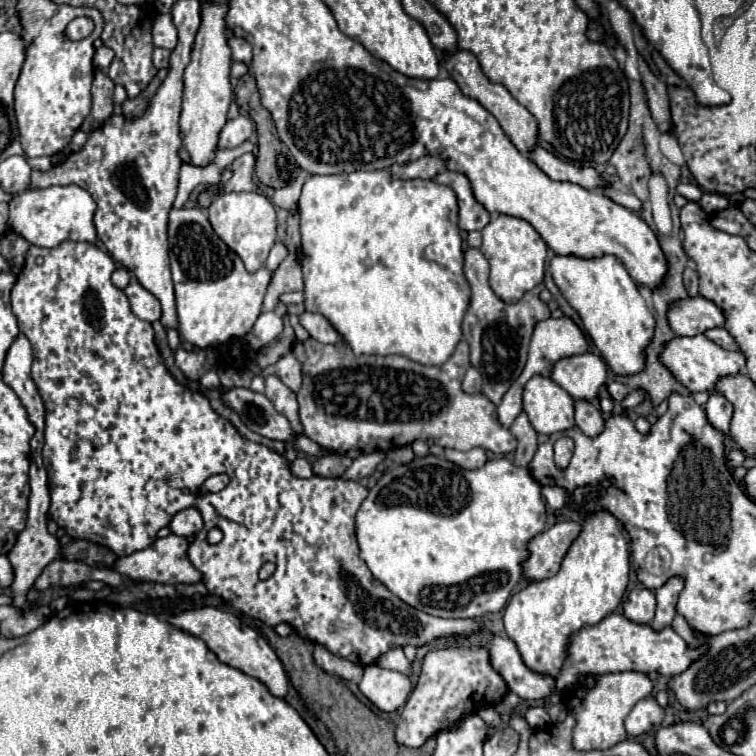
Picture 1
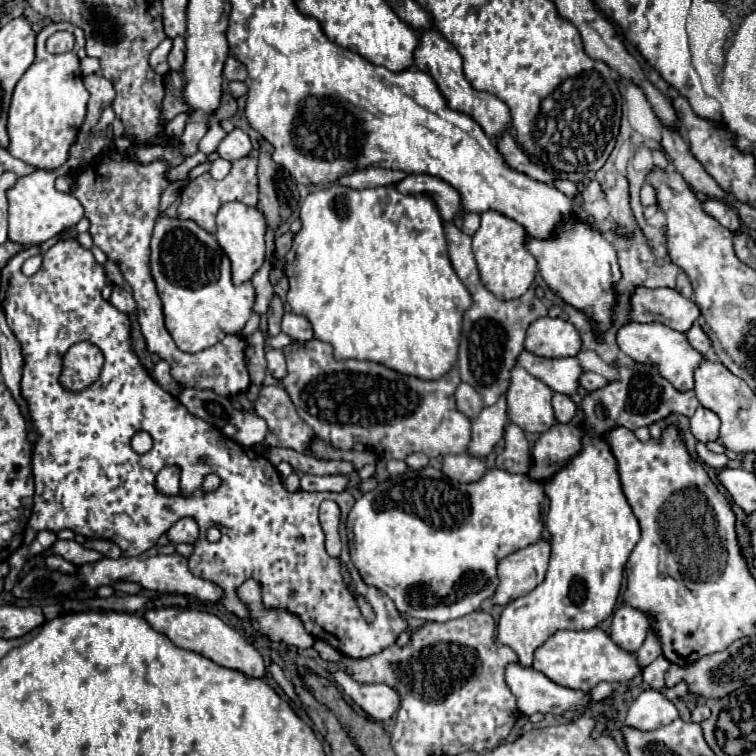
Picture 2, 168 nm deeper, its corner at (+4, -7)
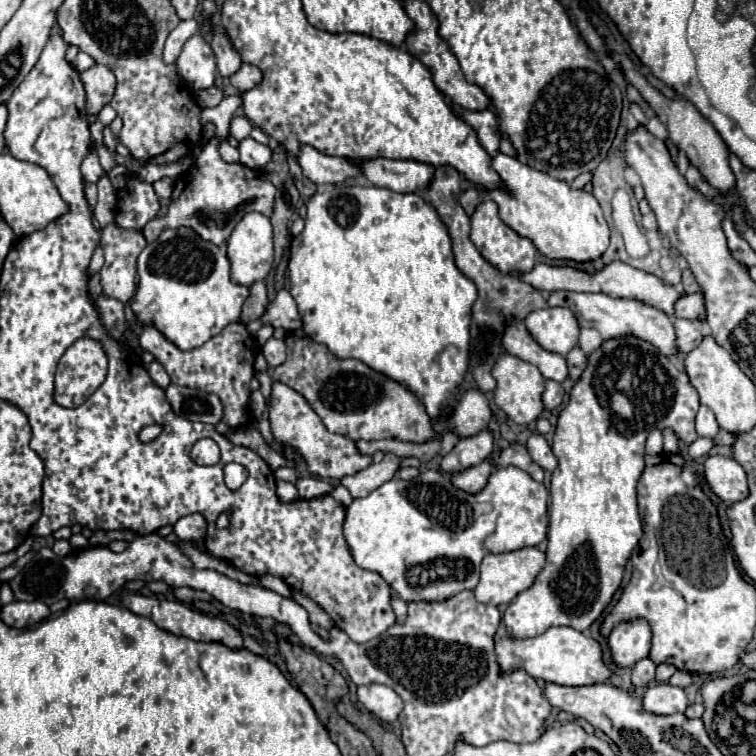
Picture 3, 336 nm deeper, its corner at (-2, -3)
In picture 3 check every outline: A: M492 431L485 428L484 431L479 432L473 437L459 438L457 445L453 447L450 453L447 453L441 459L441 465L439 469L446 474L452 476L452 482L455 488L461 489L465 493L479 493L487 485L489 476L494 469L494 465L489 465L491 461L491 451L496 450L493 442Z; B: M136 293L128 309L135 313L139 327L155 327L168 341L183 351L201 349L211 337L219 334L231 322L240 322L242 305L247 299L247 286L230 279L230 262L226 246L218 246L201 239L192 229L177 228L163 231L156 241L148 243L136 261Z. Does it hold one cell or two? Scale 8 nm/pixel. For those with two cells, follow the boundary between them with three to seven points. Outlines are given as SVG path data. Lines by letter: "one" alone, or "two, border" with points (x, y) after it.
A: two, border (490, 459), (483, 460), (451, 475)
B: one

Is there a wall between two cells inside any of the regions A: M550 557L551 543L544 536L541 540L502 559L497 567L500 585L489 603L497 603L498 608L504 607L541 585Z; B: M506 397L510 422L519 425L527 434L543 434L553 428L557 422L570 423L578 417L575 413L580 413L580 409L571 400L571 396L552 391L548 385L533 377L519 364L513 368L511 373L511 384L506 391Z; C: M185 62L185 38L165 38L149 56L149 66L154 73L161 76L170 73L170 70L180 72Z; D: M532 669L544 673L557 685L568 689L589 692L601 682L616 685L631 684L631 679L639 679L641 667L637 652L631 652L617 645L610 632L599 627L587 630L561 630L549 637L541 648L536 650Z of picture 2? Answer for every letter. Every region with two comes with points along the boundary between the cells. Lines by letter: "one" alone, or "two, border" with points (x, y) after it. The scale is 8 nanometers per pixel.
A: one
B: two, border (554, 392), (551, 404), (554, 416), (558, 421)
C: two, border (172, 38), (171, 46), (166, 56), (170, 69)
D: one

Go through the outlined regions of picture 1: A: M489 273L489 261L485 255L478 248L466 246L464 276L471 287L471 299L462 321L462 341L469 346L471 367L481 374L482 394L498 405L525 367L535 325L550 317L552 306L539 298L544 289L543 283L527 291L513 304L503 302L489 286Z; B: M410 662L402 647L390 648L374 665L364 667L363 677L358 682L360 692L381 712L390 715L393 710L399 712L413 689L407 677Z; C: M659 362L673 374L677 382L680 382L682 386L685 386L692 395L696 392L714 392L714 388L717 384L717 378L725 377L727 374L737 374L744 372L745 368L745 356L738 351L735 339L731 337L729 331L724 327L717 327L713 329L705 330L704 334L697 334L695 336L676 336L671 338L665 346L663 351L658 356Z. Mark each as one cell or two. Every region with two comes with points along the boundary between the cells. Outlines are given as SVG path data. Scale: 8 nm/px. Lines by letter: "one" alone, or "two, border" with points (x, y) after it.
A: one
B: two, border (374, 665), (395, 669), (406, 675)
C: two, border (703, 335), (726, 349), (737, 351)

